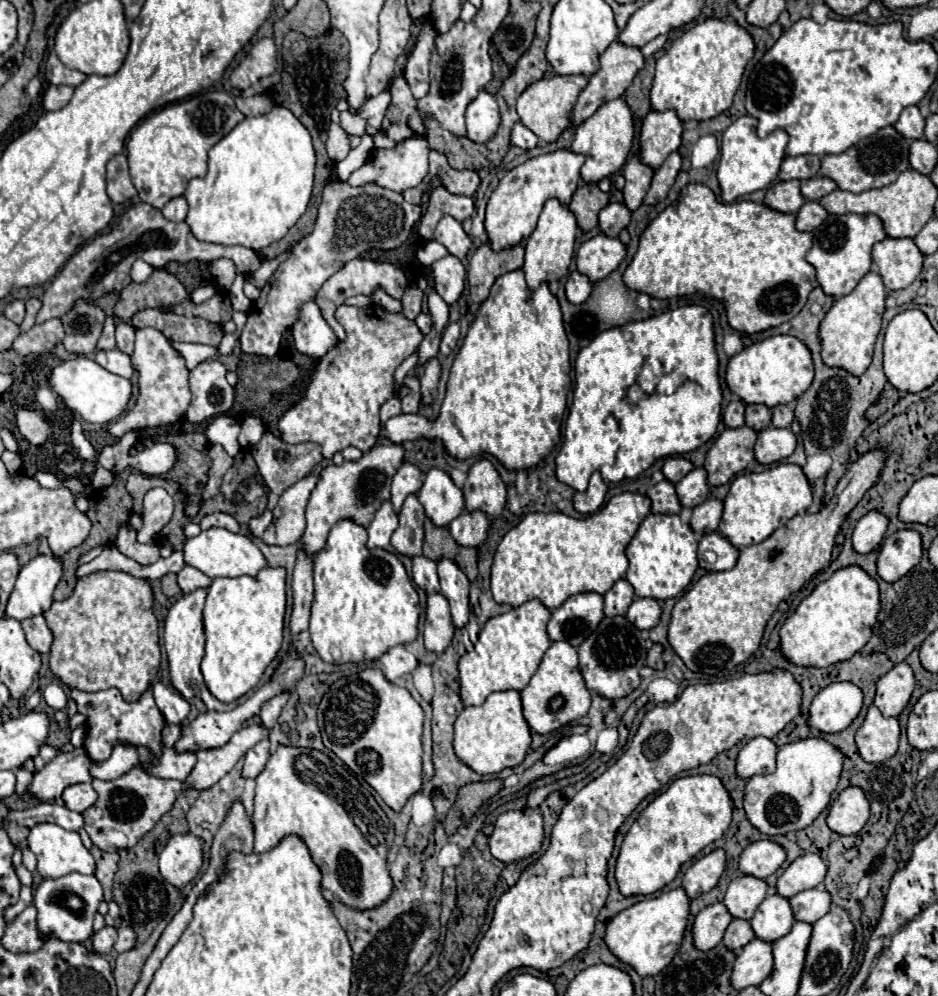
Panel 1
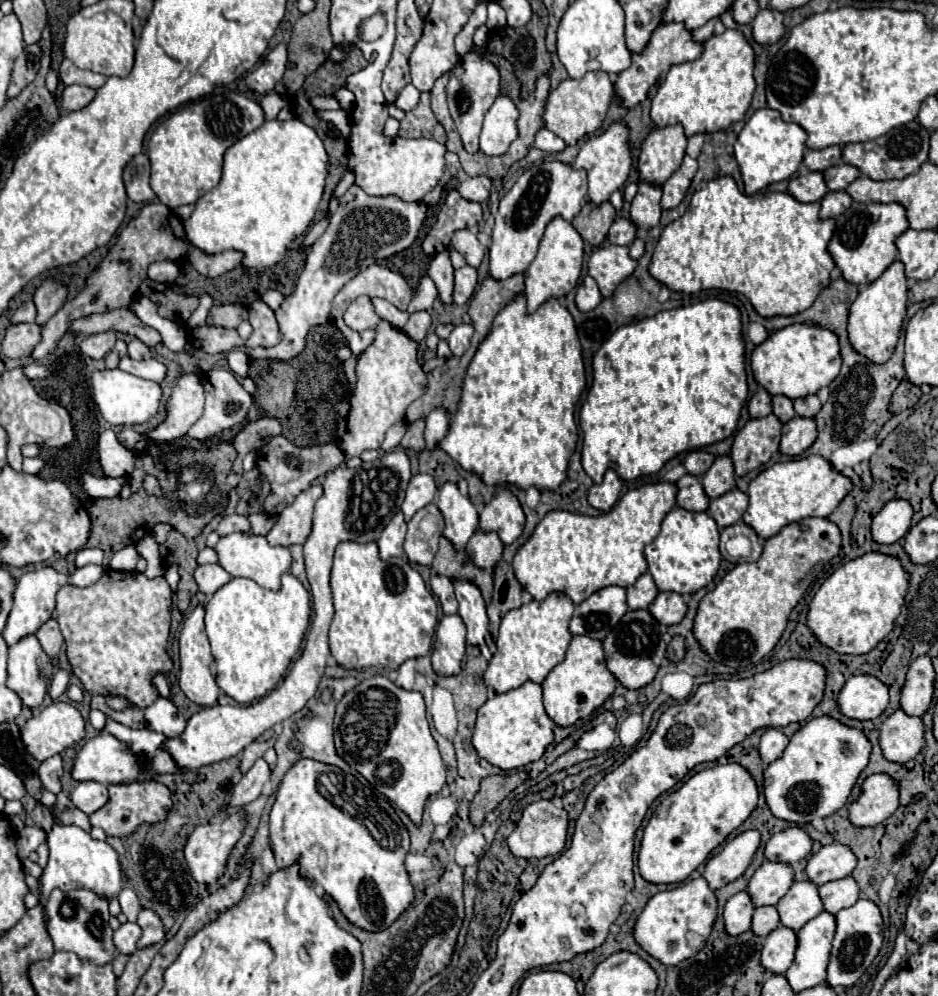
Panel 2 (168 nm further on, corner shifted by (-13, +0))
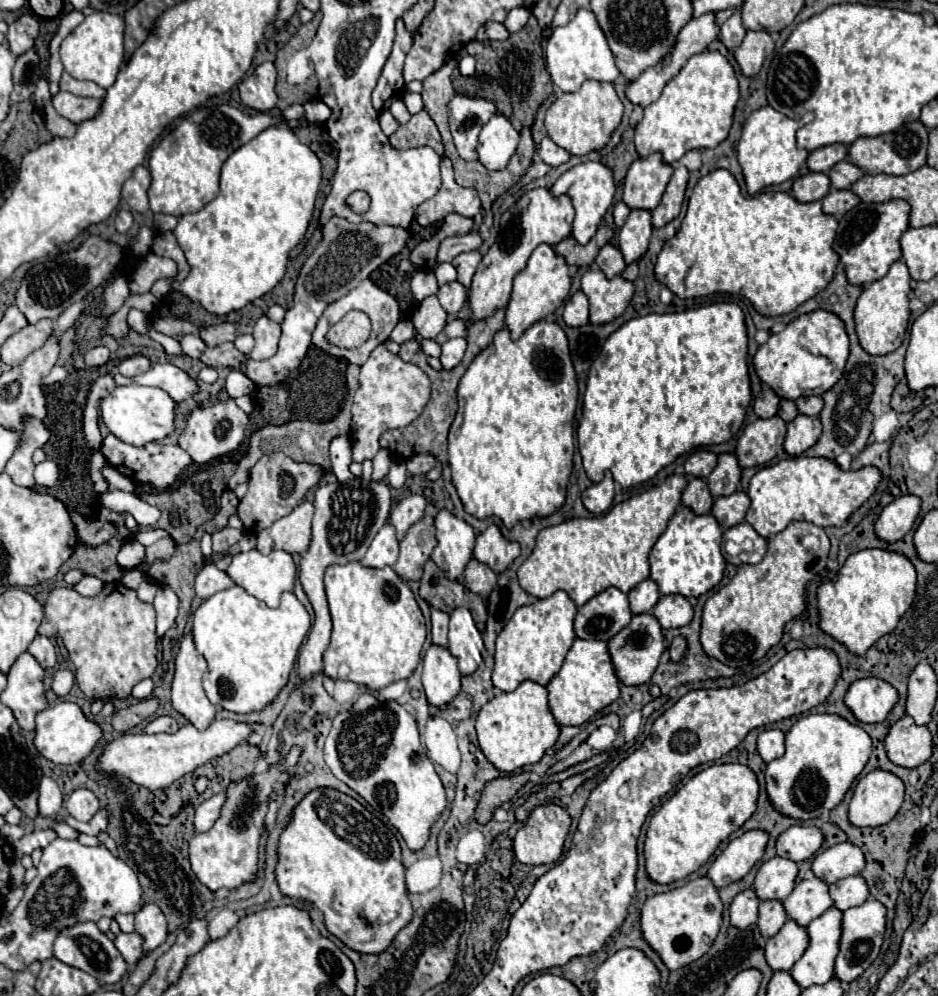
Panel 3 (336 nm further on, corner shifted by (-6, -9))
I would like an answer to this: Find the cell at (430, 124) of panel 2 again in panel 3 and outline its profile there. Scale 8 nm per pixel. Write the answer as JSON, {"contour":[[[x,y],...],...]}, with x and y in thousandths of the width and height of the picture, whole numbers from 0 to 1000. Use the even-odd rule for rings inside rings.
{"contour":[[[454,111],[439,115],[439,119],[433,126],[426,126],[424,132],[420,136],[416,136],[416,144],[422,150],[437,150],[437,148],[456,146],[467,156],[473,156],[469,134],[467,134],[463,121],[458,119],[458,115]]]}

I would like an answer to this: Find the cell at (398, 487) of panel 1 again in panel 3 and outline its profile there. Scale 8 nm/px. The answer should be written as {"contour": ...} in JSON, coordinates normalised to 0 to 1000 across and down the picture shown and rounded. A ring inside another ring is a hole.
{"contour":[[[439,495],[439,497],[431,499],[431,501],[418,511],[414,523],[422,529],[422,537],[424,537],[424,541],[429,541],[429,539],[433,537],[433,533],[435,533],[437,527],[441,527],[446,521],[450,521],[450,517],[452,517],[452,509],[454,509],[454,501],[452,501],[452,497],[443,497],[443,495]]]}

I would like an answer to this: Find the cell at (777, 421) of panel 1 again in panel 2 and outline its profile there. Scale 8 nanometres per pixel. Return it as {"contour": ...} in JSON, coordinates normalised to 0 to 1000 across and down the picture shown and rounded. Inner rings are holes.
{"contour":[[[867,396],[867,398],[858,398],[858,400],[850,400],[848,402],[848,414],[852,418],[869,418],[871,414],[875,412],[875,404],[873,400]]]}

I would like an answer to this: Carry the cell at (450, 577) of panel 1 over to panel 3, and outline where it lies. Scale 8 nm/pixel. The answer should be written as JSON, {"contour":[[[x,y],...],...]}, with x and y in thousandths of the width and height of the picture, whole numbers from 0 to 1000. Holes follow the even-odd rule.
{"contour":[[[486,609],[480,615],[480,636],[478,636],[478,652],[484,660],[488,660],[490,676],[501,678],[511,669],[505,658],[513,658],[510,646],[515,647],[514,638],[507,632],[507,626],[497,609]]]}

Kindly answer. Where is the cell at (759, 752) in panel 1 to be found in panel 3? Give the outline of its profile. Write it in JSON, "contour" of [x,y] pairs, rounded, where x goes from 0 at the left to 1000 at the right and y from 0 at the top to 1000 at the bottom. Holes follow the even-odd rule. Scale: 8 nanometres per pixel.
{"contour":[[[817,732],[808,738],[808,756],[812,764],[821,766],[836,756],[836,736],[832,732]]]}

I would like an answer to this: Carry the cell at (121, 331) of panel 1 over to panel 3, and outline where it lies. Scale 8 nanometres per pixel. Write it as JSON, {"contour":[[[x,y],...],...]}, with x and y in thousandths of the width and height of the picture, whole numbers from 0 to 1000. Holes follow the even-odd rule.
{"contour":[[[143,356],[143,358],[128,362],[128,366],[124,370],[134,379],[143,379],[143,377],[154,374],[158,368],[160,368],[160,362],[154,356]]]}

